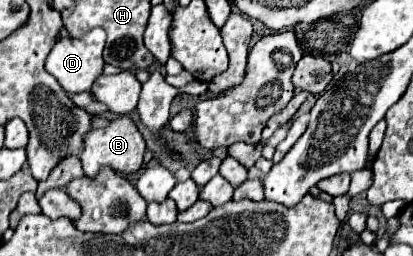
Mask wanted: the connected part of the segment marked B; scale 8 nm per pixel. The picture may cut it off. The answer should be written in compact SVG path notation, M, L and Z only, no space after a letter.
M118 116L114 120L108 122L108 126L104 128L92 128L86 136L84 136L84 148L80 152L80 162L84 168L86 176L94 176L98 174L98 170L102 166L110 166L114 168L118 174L134 174L140 166L142 166L142 158L144 158L144 138L138 132L136 124L132 122L130 116Z

